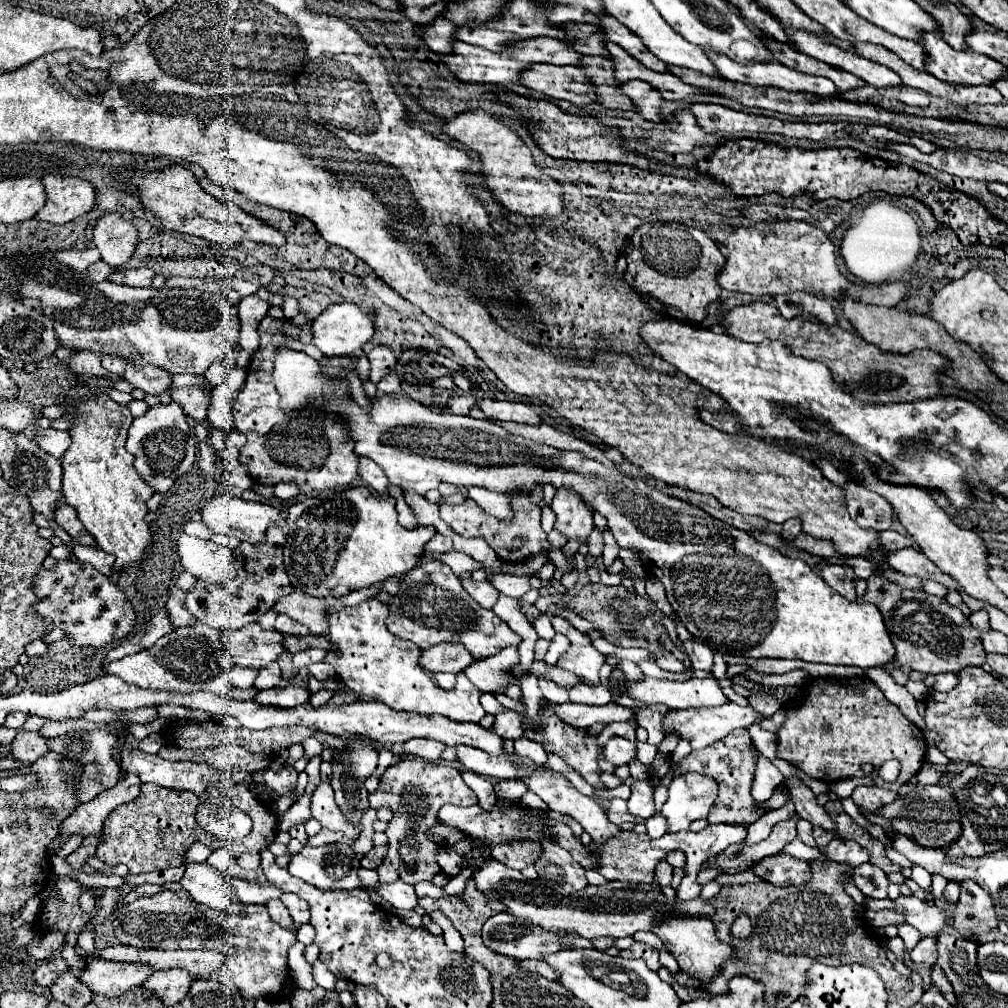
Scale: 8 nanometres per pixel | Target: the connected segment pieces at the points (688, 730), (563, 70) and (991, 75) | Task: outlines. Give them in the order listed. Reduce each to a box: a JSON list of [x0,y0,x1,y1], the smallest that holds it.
[[664,701,764,749],[520,65,578,99],[920,33,1006,85]]

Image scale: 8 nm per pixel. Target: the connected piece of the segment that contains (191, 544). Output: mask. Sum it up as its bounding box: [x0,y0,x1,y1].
[176,533,236,583]

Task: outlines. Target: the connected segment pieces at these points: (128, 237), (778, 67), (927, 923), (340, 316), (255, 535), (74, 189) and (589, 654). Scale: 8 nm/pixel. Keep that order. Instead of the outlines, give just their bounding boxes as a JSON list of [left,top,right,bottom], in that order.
[[94,213,138,269],[704,47,836,95],[892,895,948,937],[312,303,374,357],[202,495,282,543],[36,177,96,225],[556,621,606,685]]

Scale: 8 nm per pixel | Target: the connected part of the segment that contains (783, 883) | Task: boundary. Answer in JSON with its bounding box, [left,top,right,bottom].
[754,855,812,887]

